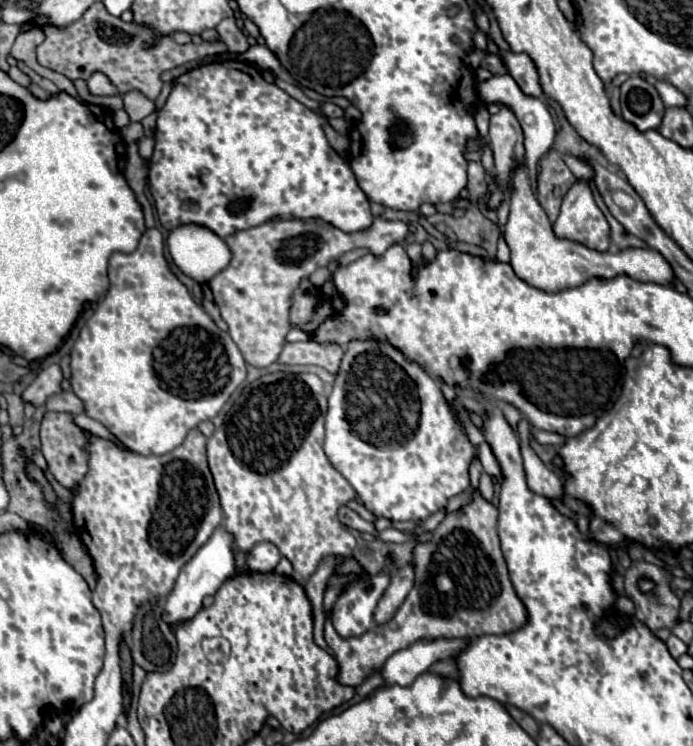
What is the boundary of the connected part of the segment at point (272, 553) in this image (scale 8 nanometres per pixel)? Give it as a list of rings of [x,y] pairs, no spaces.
[[[258,543],[250,553],[248,553],[248,567],[250,571],[260,571],[260,573],[270,573],[278,565],[278,549],[270,543]]]

